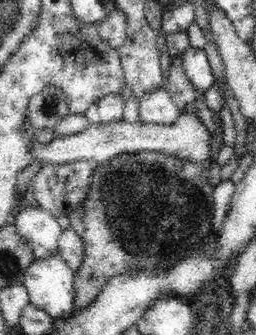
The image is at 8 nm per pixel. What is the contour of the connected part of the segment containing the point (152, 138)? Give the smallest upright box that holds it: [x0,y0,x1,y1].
[32,111,210,164]

